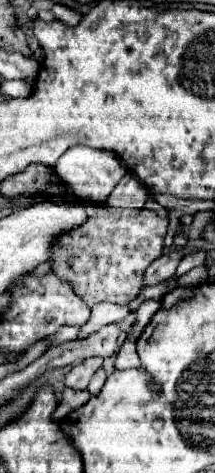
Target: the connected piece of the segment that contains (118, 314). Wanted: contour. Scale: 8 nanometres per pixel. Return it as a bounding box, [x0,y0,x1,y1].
[76,303,130,339]

